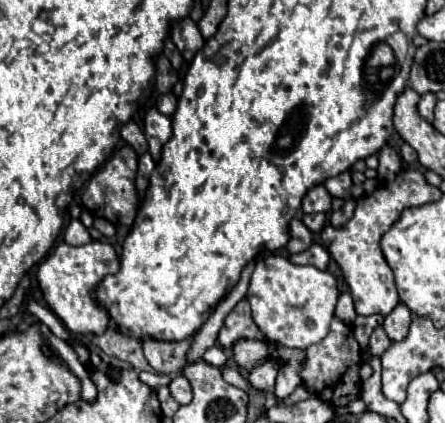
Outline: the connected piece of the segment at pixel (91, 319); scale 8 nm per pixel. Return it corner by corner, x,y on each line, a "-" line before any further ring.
92,240
84,246
70,246
66,242
60,242
46,260
38,266
36,278
42,288
42,296
50,310
62,320
62,324
74,334
102,334
108,328
108,312
102,310
90,296
92,288
106,276
114,274
118,270
120,262
116,256
116,250
100,240

